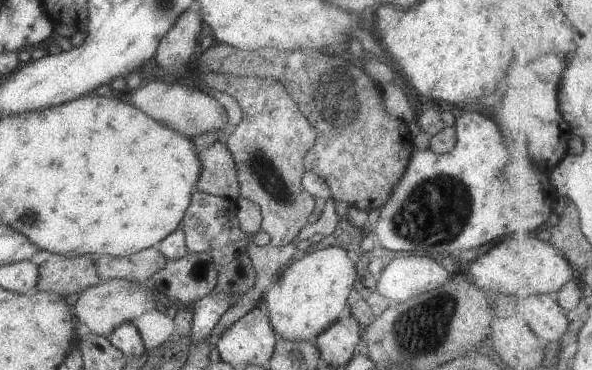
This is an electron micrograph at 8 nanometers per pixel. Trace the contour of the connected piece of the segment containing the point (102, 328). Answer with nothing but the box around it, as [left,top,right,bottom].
[70,279,156,337]

